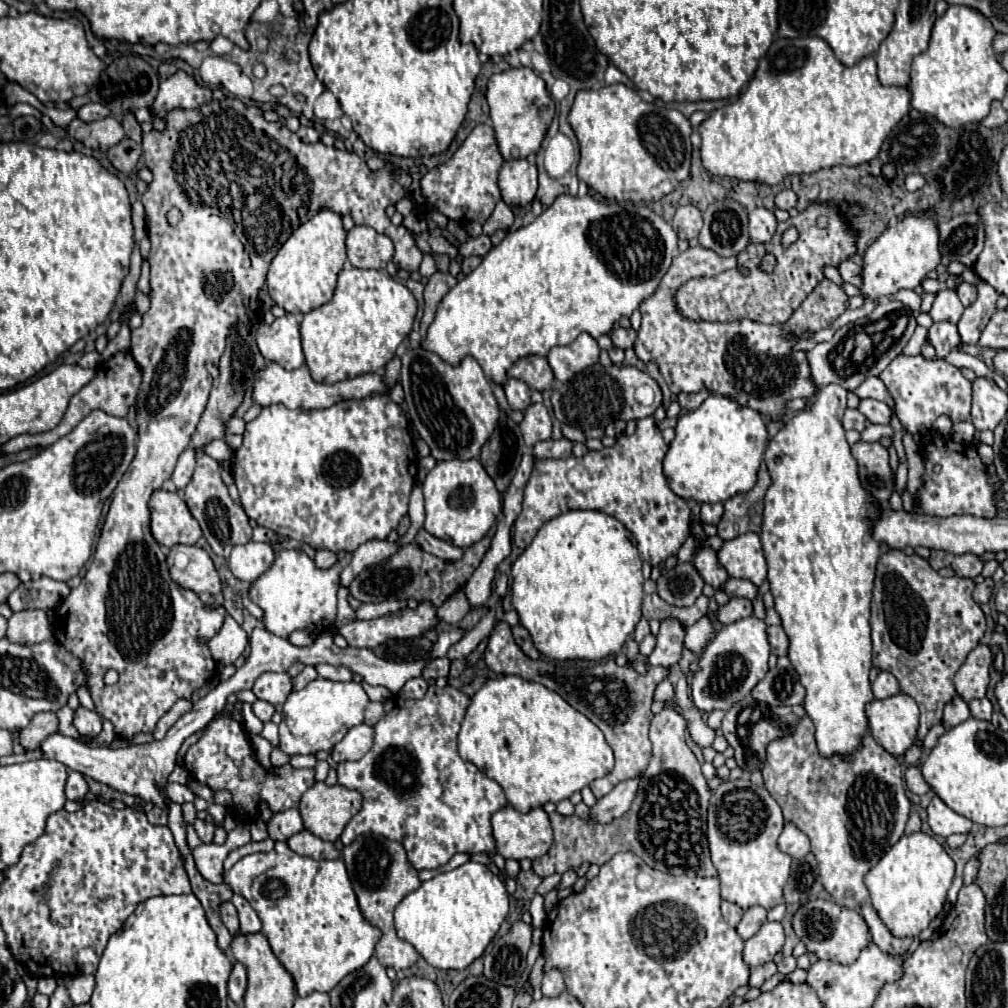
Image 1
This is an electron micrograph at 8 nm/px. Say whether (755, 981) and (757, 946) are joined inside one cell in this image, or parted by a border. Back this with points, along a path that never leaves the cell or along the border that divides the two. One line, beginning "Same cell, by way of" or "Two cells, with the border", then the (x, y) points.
Two cells, with the border (750, 969), (756, 968), (757, 966), (762, 966), (767, 962), (773, 961)

